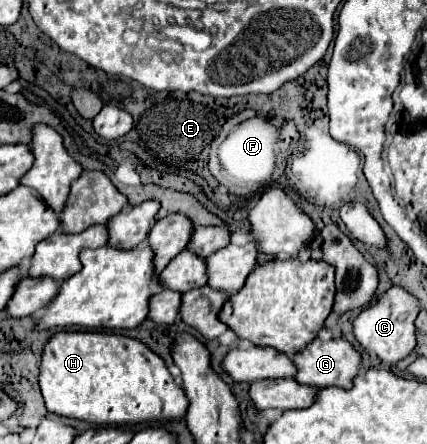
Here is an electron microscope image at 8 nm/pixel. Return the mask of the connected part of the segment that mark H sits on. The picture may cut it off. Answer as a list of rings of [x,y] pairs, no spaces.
[[[57,332],[53,334],[39,364],[39,386],[49,412],[67,418],[79,418],[93,424],[139,424],[151,420],[177,420],[187,410],[187,396],[167,370],[163,358],[149,350],[143,342],[121,334],[95,332]]]

